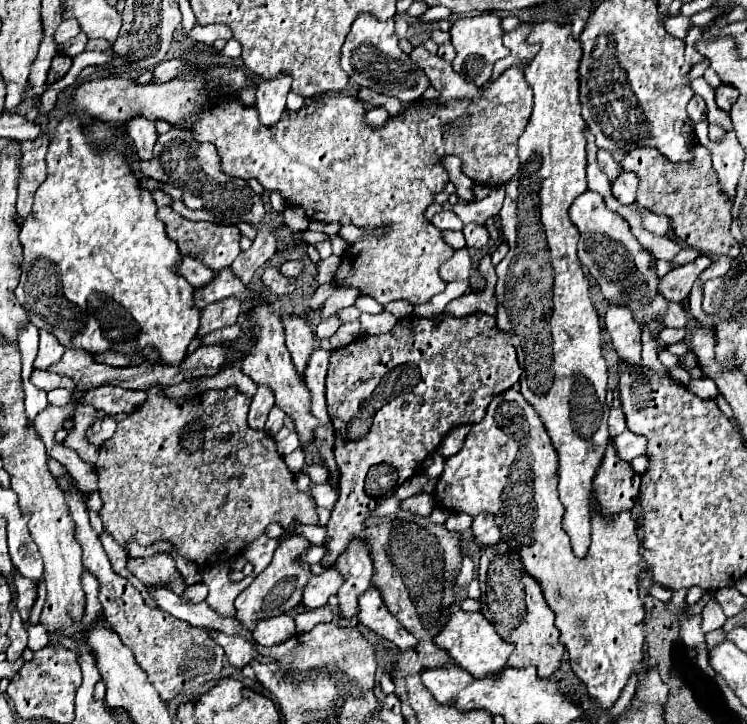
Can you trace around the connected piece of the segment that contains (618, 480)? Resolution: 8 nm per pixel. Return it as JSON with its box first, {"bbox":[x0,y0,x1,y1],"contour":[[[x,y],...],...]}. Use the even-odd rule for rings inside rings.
{"bbox":[594,441,640,515],"contour":[[[610,441],[604,459],[596,471],[594,493],[604,515],[614,515],[624,509],[632,509],[638,499],[640,475],[632,471],[632,465],[620,459],[614,443]]]}

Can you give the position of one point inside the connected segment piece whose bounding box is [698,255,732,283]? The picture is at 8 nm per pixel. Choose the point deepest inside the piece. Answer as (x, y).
(721, 264)

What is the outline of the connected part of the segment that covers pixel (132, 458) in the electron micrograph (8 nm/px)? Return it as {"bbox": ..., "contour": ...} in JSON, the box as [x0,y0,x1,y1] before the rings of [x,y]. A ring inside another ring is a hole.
{"bbox":[96,387,318,569],"contour":[[[152,387],[148,391],[146,403],[140,409],[136,409],[132,415],[128,415],[124,421],[118,423],[116,433],[108,441],[102,443],[100,457],[96,461],[98,491],[102,497],[102,509],[98,511],[98,515],[104,523],[104,531],[110,533],[126,553],[128,553],[130,541],[138,541],[140,545],[154,545],[160,541],[168,541],[178,555],[182,555],[184,559],[194,563],[198,569],[204,569],[214,561],[222,561],[224,555],[228,555],[228,559],[234,555],[234,551],[238,555],[242,549],[246,549],[250,543],[256,541],[264,533],[268,523],[272,523],[272,521],[278,521],[284,527],[288,527],[292,523],[292,519],[298,519],[304,525],[318,525],[318,515],[314,513],[314,501],[296,489],[292,471],[286,467],[284,459],[276,451],[276,441],[270,435],[266,435],[266,431],[252,431],[248,427],[248,423],[246,423],[248,407],[250,407],[250,397],[238,393],[234,387],[228,387],[222,391],[206,391],[202,395],[200,403],[188,403],[184,399],[168,399],[162,395],[160,387]]]}

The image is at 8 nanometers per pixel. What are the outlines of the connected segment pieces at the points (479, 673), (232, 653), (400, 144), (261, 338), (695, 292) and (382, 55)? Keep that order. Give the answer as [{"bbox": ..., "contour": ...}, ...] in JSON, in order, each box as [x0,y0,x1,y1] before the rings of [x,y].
[{"bbox":[434,611,512,677],"contour":[[[454,611],[448,615],[448,621],[434,637],[434,643],[448,651],[450,659],[464,671],[474,677],[484,677],[486,673],[500,673],[506,667],[506,661],[512,653],[512,643],[504,643],[500,635],[494,631],[490,621],[482,613],[468,613],[468,611]]]},{"bbox":[206,629,270,667],"contour":[[[206,629],[206,631],[208,631],[210,637],[226,651],[228,661],[230,661],[230,665],[234,665],[234,667],[244,667],[244,665],[248,665],[252,659],[270,661],[268,657],[258,655],[258,653],[252,649],[252,643],[246,641],[244,637],[238,637],[238,635],[228,637],[228,635],[224,635],[224,633],[216,631],[216,629]]]},{"bbox":[70,63,532,305],"contour":[[[522,63],[510,67],[498,81],[486,85],[478,103],[442,101],[436,107],[424,107],[420,101],[418,105],[410,105],[410,111],[400,115],[400,119],[388,119],[382,129],[370,129],[364,119],[364,105],[346,95],[324,95],[300,111],[284,111],[276,125],[266,127],[258,121],[258,111],[244,107],[236,97],[226,97],[224,103],[220,101],[218,105],[208,103],[206,87],[200,77],[192,81],[172,79],[162,85],[138,85],[122,77],[94,79],[78,85],[70,95],[70,103],[100,121],[124,123],[136,115],[144,115],[148,119],[166,119],[174,125],[182,125],[194,131],[196,141],[216,145],[226,175],[240,179],[256,177],[264,189],[280,191],[288,205],[302,207],[308,219],[336,223],[336,219],[348,217],[358,227],[388,225],[390,231],[384,237],[364,237],[342,255],[342,265],[334,281],[338,285],[352,285],[360,289],[360,295],[370,295],[382,305],[396,299],[420,305],[446,289],[446,281],[440,279],[438,269],[454,255],[454,249],[442,239],[440,229],[422,217],[432,197],[440,193],[448,181],[448,173],[436,161],[444,155],[458,155],[462,159],[462,171],[474,183],[490,187],[504,185],[520,169],[516,145],[532,113],[532,89],[524,79]]]},{"bbox":[242,303,318,447],"contour":[[[262,303],[262,305],[254,307],[252,323],[254,323],[254,333],[256,333],[256,343],[254,343],[252,351],[242,357],[242,371],[254,383],[268,385],[274,391],[276,405],[280,409],[284,409],[284,413],[294,421],[294,427],[296,427],[296,433],[300,437],[302,447],[314,445],[316,443],[314,431],[316,431],[318,419],[312,415],[312,409],[310,409],[310,399],[312,399],[310,391],[308,391],[306,383],[302,381],[302,377],[296,373],[294,363],[292,363],[292,359],[288,355],[288,349],[284,345],[284,327],[280,323],[280,317],[270,313],[268,303]]]},{"bbox":[688,283,712,327],"contour":[[[696,283],[694,287],[692,287],[692,293],[690,293],[690,297],[688,297],[688,301],[690,301],[690,315],[702,325],[702,327],[712,327],[712,319],[708,319],[708,315],[704,315],[704,311],[702,311],[702,287]]]},{"bbox":[342,13,430,103],"contour":[[[360,13],[354,19],[350,33],[342,45],[342,69],[348,73],[352,83],[360,87],[368,87],[382,95],[396,97],[402,103],[418,101],[420,95],[430,85],[424,71],[414,69],[412,59],[404,55],[402,49],[398,47],[398,39],[394,35],[394,19],[382,23],[370,13]]]}]

